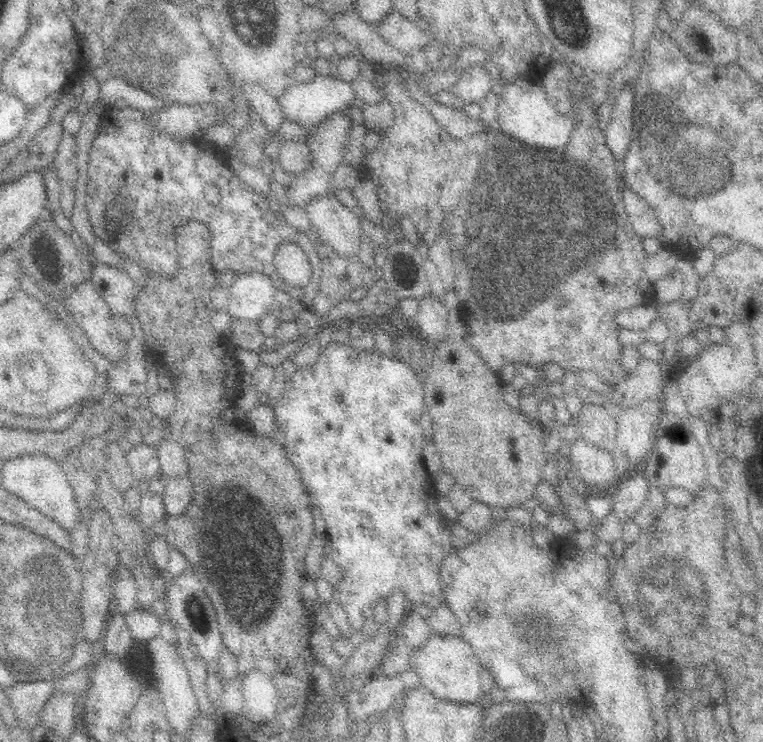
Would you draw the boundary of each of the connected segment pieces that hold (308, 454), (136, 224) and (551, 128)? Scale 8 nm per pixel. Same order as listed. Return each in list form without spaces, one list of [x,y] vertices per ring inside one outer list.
[[[335,342],[325,354],[317,358],[314,364],[298,368],[294,372],[294,377],[290,378],[283,388],[282,400],[277,402],[275,408],[277,424],[281,427],[283,435],[280,441],[286,453],[288,453],[288,457],[294,460],[294,463],[301,469],[304,483],[308,488],[308,492],[310,492],[310,498],[318,500],[317,503],[322,508],[321,512],[324,512],[326,526],[328,526],[328,532],[330,532],[330,554],[334,556],[334,562],[342,572],[342,576],[333,586],[331,598],[343,609],[354,634],[366,634],[373,630],[376,627],[373,620],[374,608],[382,602],[387,603],[388,598],[396,592],[401,592],[404,596],[404,606],[410,604],[410,608],[424,612],[428,610],[428,606],[436,608],[438,604],[446,604],[446,593],[444,593],[444,585],[442,585],[442,579],[440,579],[442,564],[462,543],[458,541],[458,537],[452,531],[452,522],[438,509],[438,497],[441,491],[439,485],[436,485],[424,470],[422,455],[424,446],[427,444],[422,438],[422,432],[424,431],[422,430],[422,420],[425,411],[427,411],[424,390],[427,374],[428,368],[422,367],[422,369],[416,371],[410,365],[410,359],[401,358],[400,355],[392,358],[379,353],[374,348],[366,351],[356,345],[345,346]]]
[[[128,106],[122,109],[116,107],[109,109],[99,118],[97,135],[92,141],[87,166],[89,183],[86,204],[89,222],[103,242],[117,254],[124,252],[122,257],[129,264],[144,269],[147,273],[156,272],[164,277],[173,275],[179,269],[174,228],[184,220],[192,220],[208,225],[212,233],[212,244],[209,248],[210,264],[220,278],[224,280],[237,273],[259,272],[267,276],[275,288],[286,294],[288,287],[280,278],[274,260],[280,245],[293,242],[304,251],[308,259],[310,278],[306,286],[286,295],[286,301],[295,308],[310,306],[321,278],[321,264],[314,236],[299,236],[293,232],[290,226],[282,222],[281,216],[271,211],[260,193],[256,193],[240,181],[232,168],[226,165],[221,151],[213,149],[206,140],[199,137],[182,141],[172,140],[167,134],[157,134],[151,128],[146,113]]]
[[[516,80],[503,84],[496,93],[495,98],[498,100],[500,128],[504,128],[504,132],[510,138],[518,140],[520,144],[560,150],[560,144],[556,144],[556,140],[570,140],[568,128],[573,125],[573,122],[570,118],[562,116],[552,106],[544,90],[543,81],[532,84],[527,80]]]

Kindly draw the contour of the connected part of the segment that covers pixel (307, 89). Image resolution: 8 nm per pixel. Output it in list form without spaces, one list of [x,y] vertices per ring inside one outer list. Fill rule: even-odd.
[[[332,73],[328,76],[316,77],[306,85],[295,81],[284,92],[284,96],[278,100],[282,109],[284,109],[286,120],[290,123],[296,123],[298,126],[312,126],[330,117],[334,112],[351,109],[355,103],[351,84],[342,83],[337,79],[335,73]]]

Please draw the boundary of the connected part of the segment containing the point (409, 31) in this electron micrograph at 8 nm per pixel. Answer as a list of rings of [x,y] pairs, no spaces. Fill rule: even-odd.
[[[399,8],[388,11],[376,24],[376,34],[400,54],[410,54],[414,46],[424,46],[426,36],[416,30],[416,26],[404,20]]]

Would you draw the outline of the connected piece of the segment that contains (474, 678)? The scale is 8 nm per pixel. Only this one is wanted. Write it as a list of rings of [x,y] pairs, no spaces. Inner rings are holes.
[[[454,636],[430,638],[428,646],[414,652],[414,666],[416,666],[422,682],[428,684],[428,690],[436,698],[448,700],[452,704],[476,704],[476,702],[480,702],[480,694],[482,694],[480,662],[478,662],[474,650],[462,638],[454,638]]]

